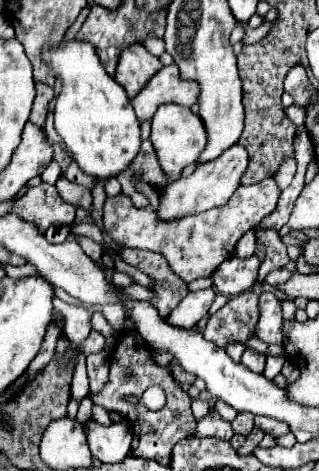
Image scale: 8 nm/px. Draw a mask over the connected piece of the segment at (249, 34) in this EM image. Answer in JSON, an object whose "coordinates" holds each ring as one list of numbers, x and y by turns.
{"coordinates":[[270,21,270,23,264,23,262,27,258,27,258,29,252,29,252,27,248,27,246,25,246,35,244,35,244,43,256,43,256,41,260,41,260,39,264,39,266,37,266,33,270,33,272,31,272,27,276,25,276,21]]}

